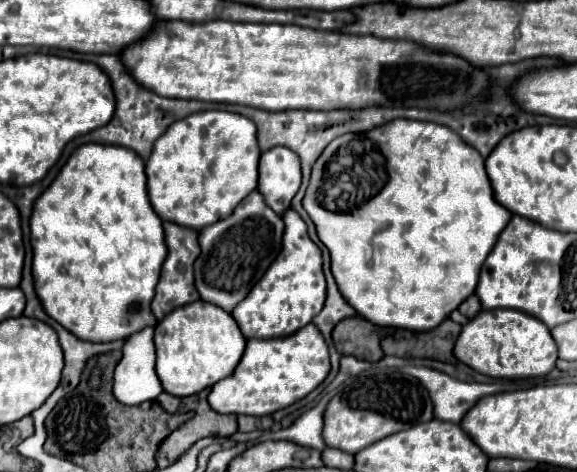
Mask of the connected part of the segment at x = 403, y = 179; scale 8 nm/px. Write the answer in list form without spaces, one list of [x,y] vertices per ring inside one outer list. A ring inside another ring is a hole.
[[[397,118],[391,120],[383,126],[377,126],[369,132],[363,134],[343,134],[339,138],[335,138],[325,152],[317,158],[315,166],[313,166],[313,182],[305,192],[303,198],[303,208],[307,210],[309,218],[315,224],[317,236],[319,240],[327,246],[329,256],[331,256],[331,272],[335,282],[339,284],[339,292],[343,292],[343,298],[347,298],[347,302],[357,310],[359,316],[363,316],[365,320],[377,324],[377,326],[393,326],[393,328],[405,328],[405,330],[415,330],[415,332],[425,332],[425,330],[433,330],[435,326],[439,326],[445,318],[449,318],[449,314],[467,298],[473,294],[477,280],[479,280],[479,268],[483,264],[483,260],[487,258],[487,254],[491,252],[491,248],[495,246],[495,240],[499,236],[499,232],[507,226],[507,220],[511,218],[511,212],[507,212],[501,204],[495,202],[493,198],[493,190],[489,184],[489,178],[485,174],[485,166],[483,166],[483,158],[479,156],[479,152],[475,152],[471,146],[467,146],[453,130],[449,130],[447,126],[435,124],[435,122],[419,122],[419,120],[407,120],[407,118]],[[339,160],[359,160],[353,164],[353,182],[351,188],[323,188],[323,176],[327,178],[339,178]]]

